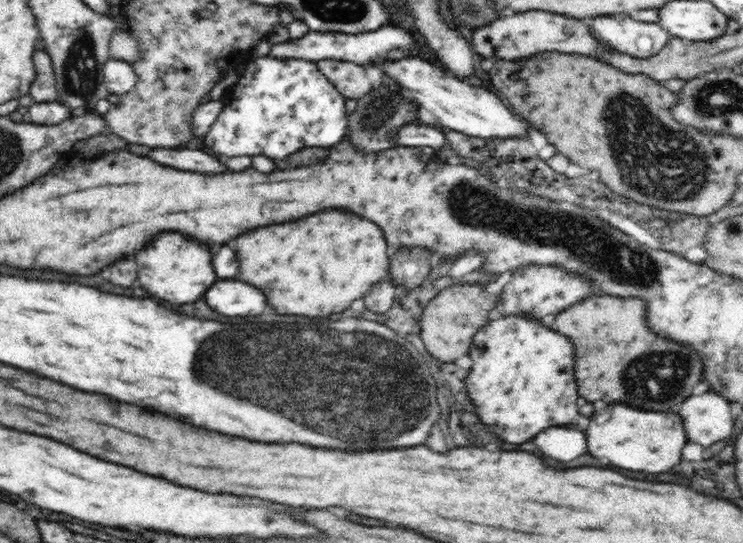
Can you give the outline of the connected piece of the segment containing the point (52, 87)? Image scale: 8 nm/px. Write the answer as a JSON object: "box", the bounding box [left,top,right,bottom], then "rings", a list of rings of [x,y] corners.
{"box":[28,49,60,103],"rings":[[[36,49],[32,60],[37,77],[32,81],[28,95],[32,96],[36,103],[59,101],[60,95],[56,89],[57,84],[50,56],[43,49]]]}

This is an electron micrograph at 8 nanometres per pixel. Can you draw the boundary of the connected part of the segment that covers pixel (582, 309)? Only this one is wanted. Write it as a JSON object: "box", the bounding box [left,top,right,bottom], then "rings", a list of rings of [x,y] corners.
{"box":[549,296,702,412],"rings":[[[594,296],[559,312],[549,327],[574,344],[574,378],[578,384],[578,394],[588,402],[604,400],[606,394],[606,402],[644,402],[644,408],[660,412],[662,408],[672,408],[686,400],[692,394],[692,386],[696,386],[702,378],[702,364],[692,348],[668,342],[648,330],[648,326],[644,324],[644,302],[638,298]]]}

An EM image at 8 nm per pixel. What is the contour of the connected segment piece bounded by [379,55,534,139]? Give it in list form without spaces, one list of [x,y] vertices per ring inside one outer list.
[[[416,55],[404,56],[398,60],[386,58],[379,64],[379,68],[384,75],[391,78],[393,84],[410,92],[419,107],[430,110],[442,127],[484,139],[508,137],[524,139],[527,138],[528,130],[534,129],[525,120],[515,115],[492,92],[468,85],[453,75],[445,73],[443,69],[434,67],[430,61],[416,57]]]

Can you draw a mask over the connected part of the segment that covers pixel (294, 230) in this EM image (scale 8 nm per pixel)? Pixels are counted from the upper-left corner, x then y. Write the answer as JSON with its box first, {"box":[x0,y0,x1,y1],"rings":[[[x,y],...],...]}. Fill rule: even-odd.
{"box":[230,210,391,316],"rings":[[[328,210],[298,222],[256,228],[230,242],[240,262],[240,280],[256,286],[276,314],[328,316],[344,312],[382,280],[391,280],[386,240],[376,224]]]}

